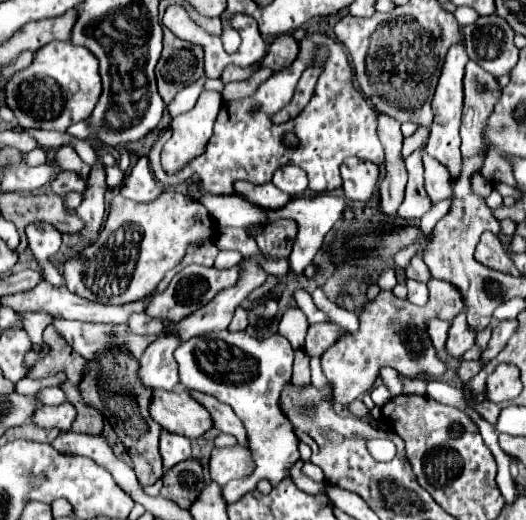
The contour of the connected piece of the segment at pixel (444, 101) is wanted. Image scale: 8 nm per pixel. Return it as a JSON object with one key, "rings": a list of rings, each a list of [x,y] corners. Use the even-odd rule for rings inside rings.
{"rings":[[[458,42],[454,46],[450,46],[450,50],[446,52],[446,62],[442,66],[442,74],[436,86],[436,94],[432,100],[432,110],[434,110],[434,122],[432,122],[432,130],[430,130],[430,138],[426,144],[426,152],[434,158],[438,158],[454,178],[458,178],[460,174],[460,116],[462,116],[462,76],[464,76],[464,66],[466,66],[466,50],[464,46]]]}

